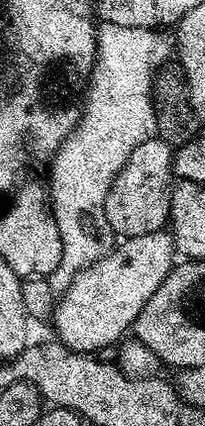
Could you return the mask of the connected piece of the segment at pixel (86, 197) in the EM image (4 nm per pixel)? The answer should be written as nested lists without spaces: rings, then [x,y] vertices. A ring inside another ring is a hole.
[[[107,22],[97,27],[96,65],[92,67],[92,76],[82,96],[84,104],[82,100],[80,121],[50,161],[52,216],[62,238],[62,262],[50,277],[53,285],[67,286],[83,268],[101,260],[114,247],[114,233],[104,213],[108,197],[96,192],[100,180],[88,176],[88,172],[96,172],[96,168],[112,168],[112,172],[119,174],[116,168],[123,170],[130,154],[134,154],[142,142],[156,136],[152,77],[158,71],[157,65],[167,61],[174,52],[173,41],[169,37],[167,40],[164,34],[155,28]],[[68,168],[84,168],[84,180],[76,176],[76,184],[84,184],[84,192],[68,192],[68,184],[72,184],[72,180],[68,180]],[[72,211],[80,212],[80,224],[68,224]]]

